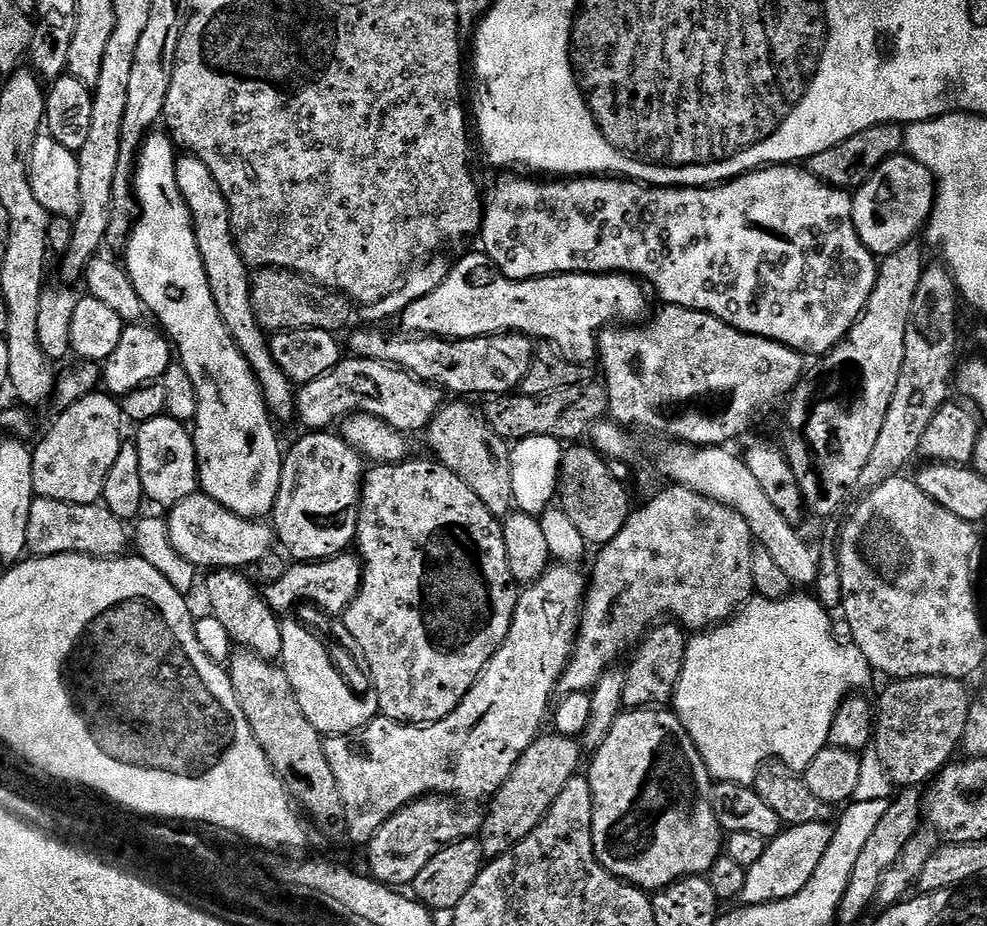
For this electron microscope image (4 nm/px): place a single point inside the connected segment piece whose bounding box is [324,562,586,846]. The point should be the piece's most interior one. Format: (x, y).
(383, 767)

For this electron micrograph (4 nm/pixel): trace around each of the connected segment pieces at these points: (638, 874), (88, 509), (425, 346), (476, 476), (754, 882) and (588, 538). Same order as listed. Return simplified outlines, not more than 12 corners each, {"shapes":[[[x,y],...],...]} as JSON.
{"shapes":[[[621,711],[586,775],[607,872],[649,894],[726,833],[675,711]],[[36,496],[33,557],[122,556],[130,532],[103,503]],[[371,332],[352,356],[402,368],[460,398],[519,389],[534,340]],[[460,398],[426,429],[435,459],[503,518],[515,505],[509,441]],[[833,825],[785,827],[750,866],[741,905],[790,898],[810,882]],[[595,448],[563,449],[558,507],[588,546],[622,534],[625,481]]]}

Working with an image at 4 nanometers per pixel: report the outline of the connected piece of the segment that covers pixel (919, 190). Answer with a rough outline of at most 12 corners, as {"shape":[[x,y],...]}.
{"shape":[[907,154],[855,189],[858,238],[888,256],[921,235],[936,180]]}

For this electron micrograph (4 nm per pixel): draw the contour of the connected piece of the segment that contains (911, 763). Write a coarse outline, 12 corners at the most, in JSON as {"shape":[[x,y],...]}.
{"shape":[[893,679],[874,749],[901,789],[963,745],[967,683]]}

